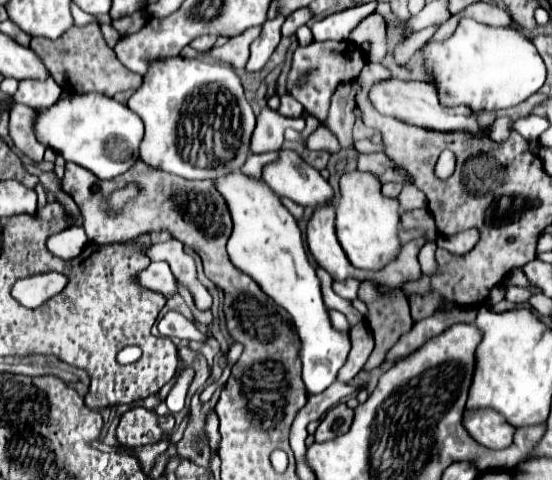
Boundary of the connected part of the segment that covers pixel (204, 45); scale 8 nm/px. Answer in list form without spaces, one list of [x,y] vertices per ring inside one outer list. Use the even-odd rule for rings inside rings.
[[[205,34],[205,36],[195,38],[195,40],[193,40],[189,46],[191,46],[191,48],[195,48],[197,52],[209,52],[209,50],[215,46],[215,42],[217,42],[217,36]]]

